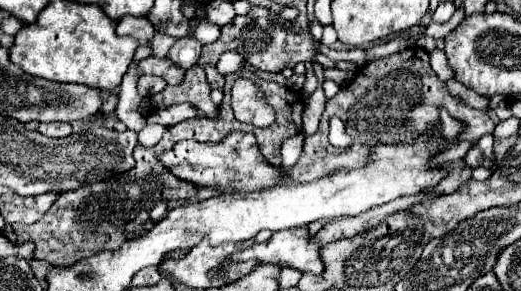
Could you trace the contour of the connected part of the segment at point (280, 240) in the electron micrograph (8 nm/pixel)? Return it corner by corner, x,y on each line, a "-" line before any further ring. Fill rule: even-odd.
308,226
274,232
270,240
254,244
234,256
234,260
258,260
262,264
288,264
300,272
322,274
324,262
320,258
320,246
312,242

